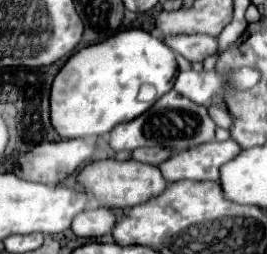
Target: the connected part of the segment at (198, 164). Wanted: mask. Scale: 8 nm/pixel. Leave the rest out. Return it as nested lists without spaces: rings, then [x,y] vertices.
[[[229,139],[223,143],[203,143],[201,147],[191,147],[191,151],[181,151],[159,165],[167,183],[179,179],[193,179],[193,181],[217,181],[219,167],[231,161],[241,147]]]

